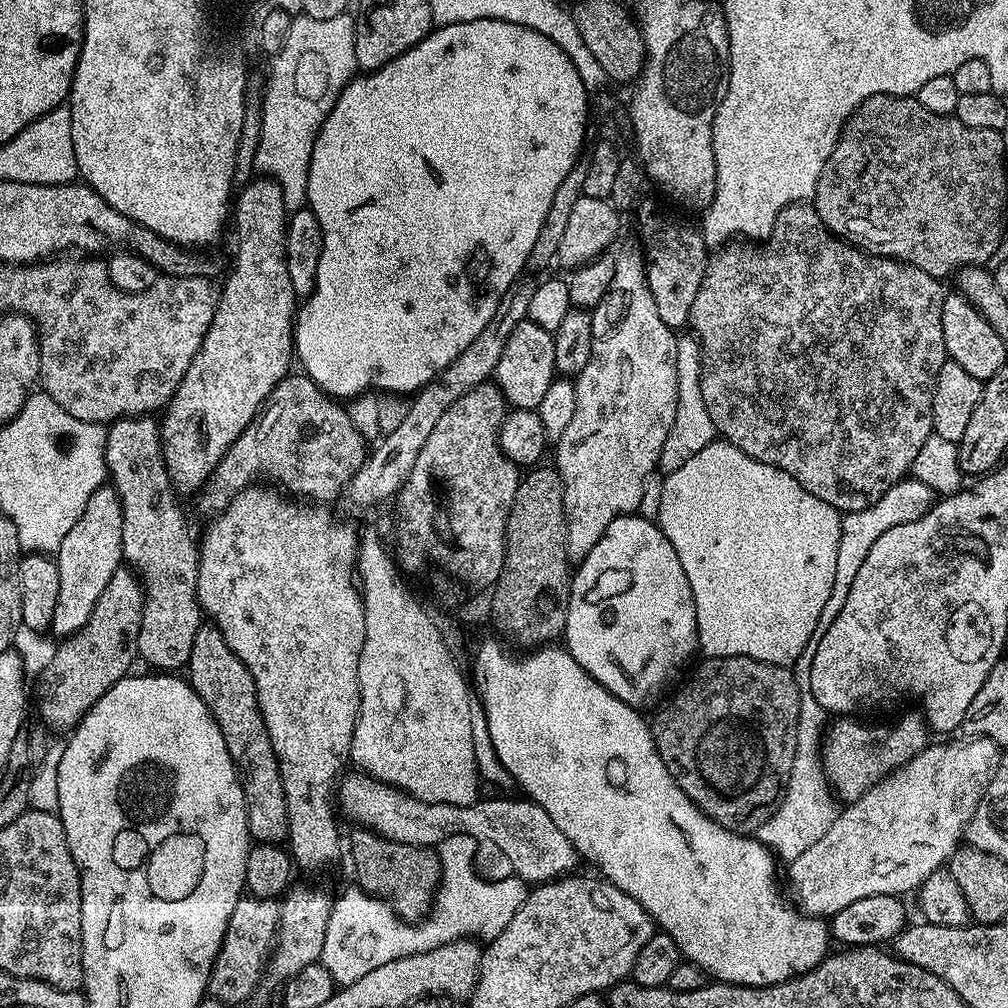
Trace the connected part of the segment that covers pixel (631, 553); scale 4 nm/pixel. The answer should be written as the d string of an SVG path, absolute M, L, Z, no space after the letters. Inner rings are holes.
M639 514L630 516L619 516L606 526L606 534L594 542L594 550L586 554L586 558L575 565L570 576L568 585L568 613L566 614L566 626L564 627L563 643L566 645L578 666L585 668L610 694L614 694L622 702L633 706L640 706L640 703L647 698L651 692L656 692L668 680L668 675L687 658L693 651L697 651L696 643L696 611L694 610L694 594L690 590L690 582L686 582L686 570L682 570L682 562L678 562L678 554L674 554L674 546L662 534L659 523L653 522Z

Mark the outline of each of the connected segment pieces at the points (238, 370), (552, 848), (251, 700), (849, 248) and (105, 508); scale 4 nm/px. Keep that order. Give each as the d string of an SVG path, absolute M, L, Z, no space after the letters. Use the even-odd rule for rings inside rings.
M252 178L239 189L234 200L234 224L236 220L236 257L232 260L232 269L228 272L224 284L220 288L218 306L214 310L214 322L210 322L210 330L206 330L206 338L202 338L202 346L198 354L190 362L190 370L182 378L178 390L173 394L163 409L164 420L160 424L160 441L164 447L164 465L168 468L168 476L172 479L172 487L176 489L181 497L199 493L204 485L208 483L212 471L218 466L218 462L226 454L226 450L233 442L250 426L250 422L263 408L268 396L282 382L284 377L289 375L291 364L294 364L294 321L298 311L298 297L294 286L290 286L290 270L286 270L286 234L288 233L288 217L290 209L284 204L282 190L278 182L267 178Z
M359 770L353 773L353 776L345 775L339 781L334 793L339 815L343 819L345 816L353 820L353 825L372 829L387 840L413 844L419 848L439 846L451 836L471 836L476 842L485 840L502 855L508 856L508 864L512 867L509 869L529 886L546 884L549 880L558 880L577 871L576 847L570 838L566 838L566 834L562 834L562 830L558 830L558 826L554 826L554 818L550 818L550 814L546 814L546 810L532 800L480 798L475 804L468 804L464 808L453 804L427 804L407 792L381 784Z
M211 622L201 623L198 634L194 634L194 646L190 646L190 658L186 665L186 679L198 694L198 698L206 702L214 722L218 722L218 730L222 730L226 750L230 750L230 758L236 763L240 785L248 802L249 837L257 844L283 845L288 839L288 811L282 790L282 774L278 758L274 754L274 746L270 742L270 734L266 730L266 722L262 718L262 710L258 706L254 678L250 678L250 670L246 670L238 654L234 654L234 650L226 646L226 638L222 638L216 625Z
M808 202L791 204L783 208L776 215L772 233L759 246L744 246L748 248L728 247L732 246L721 247L709 255L708 265L702 278L702 286L698 286L698 295L694 298L694 306L690 306L690 318L688 319L690 328L696 331L693 332L695 339L700 342L700 353L702 354L702 374L700 375L702 402L706 402L706 414L710 414L710 422L714 422L717 433L728 443L738 446L738 450L750 454L750 458L758 458L758 462L766 462L770 466L778 466L782 470L786 470L786 474L790 474L807 492L814 494L814 498L822 498L822 502L834 506L837 512L845 514L852 511L866 510L867 507L874 506L892 486L905 479L911 473L914 458L918 458L918 450L922 450L922 445L925 444L926 438L930 438L934 434L932 431L932 395L938 378L938 370L942 370L945 360L948 359L946 342L942 338L942 302L946 292L945 289L940 289L941 281L914 266L902 264L899 260L890 260L886 256L873 256L849 244L848 241L840 239L827 228L822 222L822 218L818 218L815 207Z
M105 486L94 490L90 502L86 502L86 510L82 510L82 518L78 518L74 530L62 538L62 546L54 559L58 566L60 593L50 632L59 638L67 638L86 626L98 598L102 598L102 590L106 590L106 582L110 582L122 567L122 506L115 488Z

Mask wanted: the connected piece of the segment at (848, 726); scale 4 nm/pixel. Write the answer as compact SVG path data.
M912 711L893 724L859 724L856 718L836 718L827 725L822 741L824 775L841 801L862 798L866 790L873 788L879 780L885 780L890 773L897 772L903 764L928 747L928 722L919 711Z

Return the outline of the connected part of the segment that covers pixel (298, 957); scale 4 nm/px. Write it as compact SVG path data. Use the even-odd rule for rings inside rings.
M293 887L279 901L280 928L276 932L276 943L268 962L267 971L277 982L290 979L298 970L317 963L322 954L322 942L326 938L326 926L330 922L333 897L316 888Z

